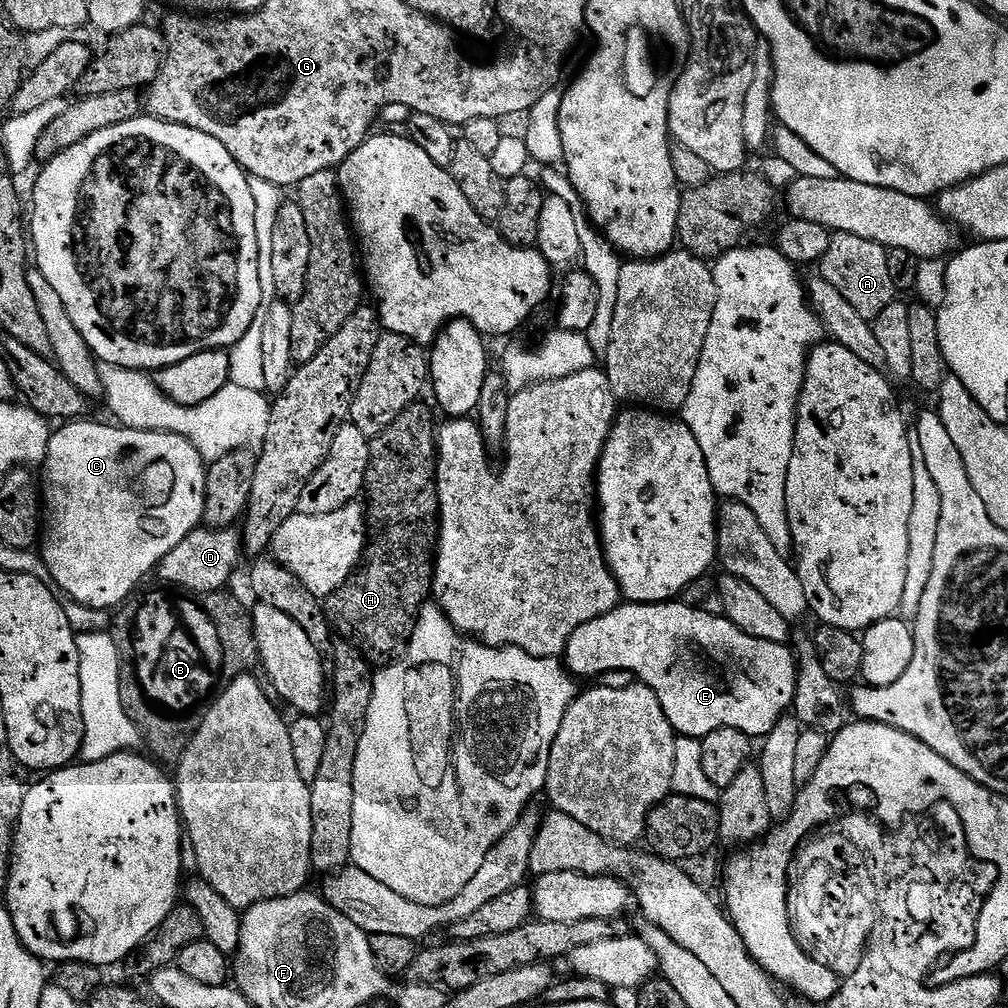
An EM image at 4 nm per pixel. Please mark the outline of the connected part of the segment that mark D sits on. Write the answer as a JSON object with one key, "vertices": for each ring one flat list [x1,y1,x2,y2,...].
{"vertices":[[201,526,186,538,158,565,158,573,165,585,185,588,188,592,218,592,227,589,228,579,236,572,242,557,242,536,235,527,210,528]]}

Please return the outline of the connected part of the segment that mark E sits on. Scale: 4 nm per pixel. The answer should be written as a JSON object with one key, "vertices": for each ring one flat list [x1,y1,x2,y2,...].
{"vertices":[[665,602,663,604,621,603,619,608,610,610,610,614,602,614,598,618,594,618,594,622,586,622,586,626,578,626,578,630,574,630,574,634,570,634,570,642,564,647,562,660,567,671,576,678,581,678,580,676,600,678,606,672,631,672,639,683,645,684,650,690,654,690,654,694,658,694,658,702,662,702,662,710,666,710,666,718,670,718,670,726,680,736,702,738,719,728,733,728,734,730,742,730,747,736,753,738,765,738,791,709,796,689,796,656,788,644,766,642,762,638,754,638,750,634,738,630,738,626,734,626,734,622,730,622,727,616,715,617,704,612,701,607,691,608,690,605,679,602]]}

